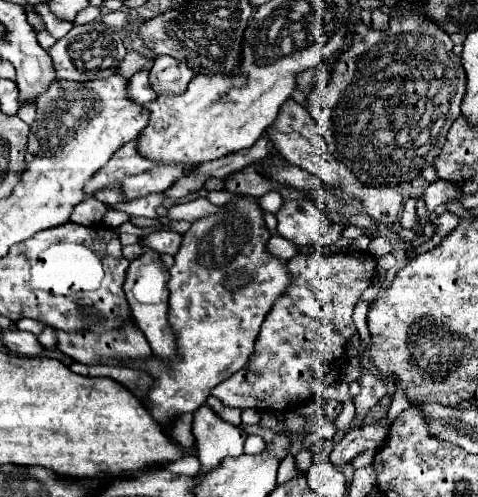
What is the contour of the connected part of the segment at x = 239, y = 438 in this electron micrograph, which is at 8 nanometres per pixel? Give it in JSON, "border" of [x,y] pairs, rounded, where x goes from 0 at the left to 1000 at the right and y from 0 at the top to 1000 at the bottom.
{"border":[[[425,813],[421,821],[412,821],[404,829],[404,877],[412,885],[412,922],[421,930],[421,946],[450,942],[475,918],[504,918],[508,913],[508,889],[517,881],[517,873],[504,861],[483,857],[471,845],[462,845],[433,813]]]}

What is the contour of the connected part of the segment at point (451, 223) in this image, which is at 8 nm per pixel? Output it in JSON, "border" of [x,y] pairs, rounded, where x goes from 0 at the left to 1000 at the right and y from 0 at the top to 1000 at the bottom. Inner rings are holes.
{"border":[[[931,427],[931,431],[923,431],[918,439],[910,439],[910,447],[906,447],[906,451],[910,451],[910,475],[906,475],[897,487],[872,495],[872,499],[868,499],[872,511],[910,499],[910,495],[923,487],[923,479],[935,475],[935,471],[939,471],[956,451],[960,451],[960,443],[964,443],[964,439],[960,439],[956,431],[944,431],[944,427]]]}

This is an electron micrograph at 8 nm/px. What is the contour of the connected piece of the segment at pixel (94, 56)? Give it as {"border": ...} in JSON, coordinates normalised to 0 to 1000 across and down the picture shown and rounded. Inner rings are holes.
{"border":[[[211,40],[174,48],[174,52],[153,52],[140,64],[140,72],[119,80],[115,93],[103,97],[103,113],[111,117],[119,153],[132,161],[161,161],[161,165],[220,161],[224,153],[245,149],[249,129],[262,117],[262,109],[266,109],[266,97],[257,93],[249,64]]]}

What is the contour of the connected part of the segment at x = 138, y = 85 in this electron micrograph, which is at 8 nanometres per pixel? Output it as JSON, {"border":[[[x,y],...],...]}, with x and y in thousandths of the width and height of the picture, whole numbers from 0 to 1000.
{"border":[[[308,141],[287,145],[270,161],[270,193],[278,193],[278,201],[287,201],[291,209],[308,209],[333,193],[333,185],[312,169],[312,145]]]}

